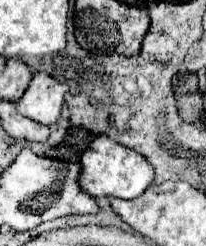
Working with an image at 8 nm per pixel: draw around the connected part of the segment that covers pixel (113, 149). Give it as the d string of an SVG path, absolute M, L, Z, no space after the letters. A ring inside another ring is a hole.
M97 136L89 148L81 156L81 188L91 196L115 196L123 200L137 198L149 184L153 182L151 166L137 154L121 144L115 144L113 140L107 140L107 136Z

